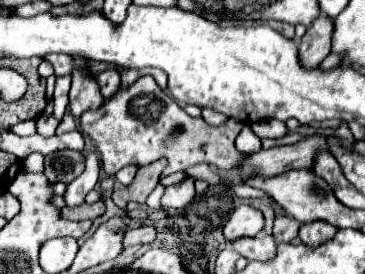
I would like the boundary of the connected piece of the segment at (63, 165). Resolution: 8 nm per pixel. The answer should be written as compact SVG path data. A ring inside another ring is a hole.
M55 151L51 155L45 155L45 171L43 175L51 181L63 181L63 183L71 183L75 177L79 177L85 169L85 157L79 151Z

